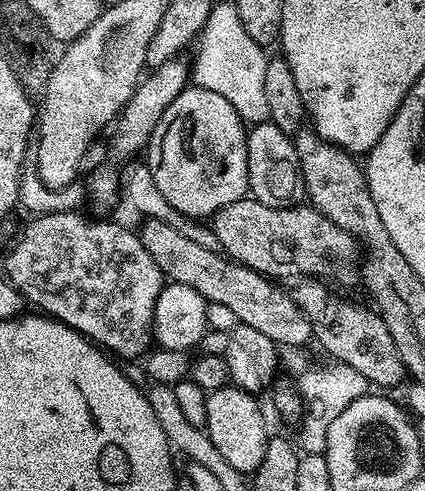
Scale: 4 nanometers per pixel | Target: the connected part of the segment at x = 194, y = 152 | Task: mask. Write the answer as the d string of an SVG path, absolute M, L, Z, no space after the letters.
M193 85L183 90L163 111L163 119L153 128L153 134L149 136L147 146L147 164L151 171L151 179L155 179L155 187L167 203L175 211L179 211L184 217L190 219L212 218L227 203L235 203L240 197L249 193L248 183L248 139L246 122L216 91L207 91L203 87Z

